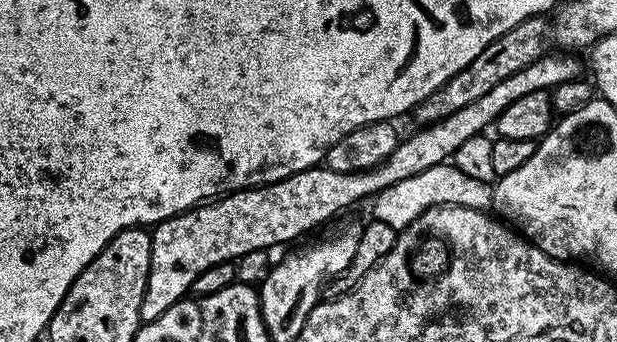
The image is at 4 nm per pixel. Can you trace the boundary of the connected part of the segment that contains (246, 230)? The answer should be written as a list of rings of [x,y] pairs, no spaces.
[[[544,54],[536,62],[524,66],[512,78],[504,78],[488,94],[476,98],[476,102],[468,102],[464,110],[444,118],[436,124],[429,124],[421,127],[415,136],[403,139],[388,154],[384,162],[380,162],[376,168],[360,170],[352,174],[340,174],[340,170],[332,170],[325,166],[300,170],[288,178],[284,178],[275,184],[259,184],[256,188],[241,188],[238,192],[227,192],[209,202],[203,202],[197,208],[190,208],[186,212],[179,212],[178,215],[161,220],[159,224],[153,225],[150,237],[150,273],[148,282],[144,290],[144,298],[140,302],[140,321],[155,320],[164,314],[176,303],[183,299],[193,289],[196,278],[208,270],[208,266],[225,264],[227,262],[237,262],[249,251],[260,251],[262,249],[274,250],[277,244],[286,244],[289,240],[294,240],[297,236],[302,236],[305,232],[310,232],[313,228],[318,228],[321,224],[329,222],[333,216],[341,214],[345,208],[350,208],[353,204],[358,204],[361,200],[369,201],[378,195],[379,192],[388,190],[388,186],[396,186],[396,182],[404,182],[404,178],[412,178],[412,174],[420,174],[420,170],[428,170],[437,164],[445,164],[453,157],[454,152],[460,149],[468,138],[483,135],[487,131],[486,127],[493,125],[498,116],[507,106],[512,106],[516,98],[524,98],[524,94],[533,92],[545,92],[553,90],[564,82],[572,82],[583,75],[582,64],[574,54],[558,54],[562,56],[550,56]]]

